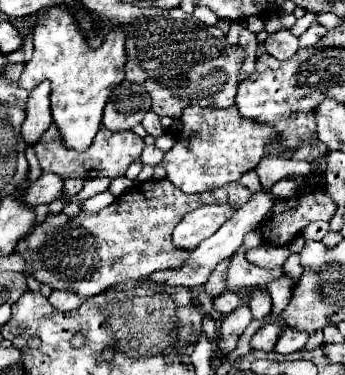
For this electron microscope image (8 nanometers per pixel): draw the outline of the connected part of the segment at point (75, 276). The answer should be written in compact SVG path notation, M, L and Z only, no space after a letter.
M168 178L162 180L146 180L146 182L134 182L132 188L128 188L124 194L120 194L110 206L96 214L80 212L78 216L66 216L66 214L48 214L48 218L34 226L34 230L22 238L16 244L16 252L24 258L26 270L24 274L34 276L38 282L48 284L54 290L70 290L76 292L82 300L96 296L110 288L116 282L124 282L130 278L144 278L158 270L178 270L184 266L184 262L190 258L188 250L176 248L172 244L172 232L176 224L182 220L184 214L204 206L204 204L230 204L232 208L244 206L252 198L252 190L242 186L240 182L232 182L224 188L216 188L212 192L202 194L184 194L176 186L170 184Z

